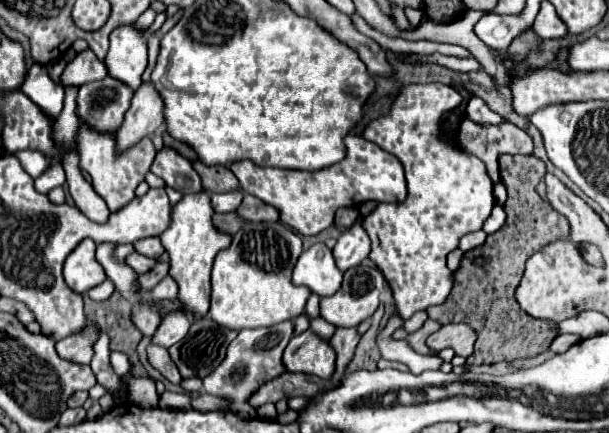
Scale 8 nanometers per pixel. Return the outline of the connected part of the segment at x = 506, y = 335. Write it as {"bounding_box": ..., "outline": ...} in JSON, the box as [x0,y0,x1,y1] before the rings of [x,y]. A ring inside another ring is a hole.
{"bounding_box":[427,155,569,365],"outline":[[[501,155],[499,157],[501,181],[507,187],[505,225],[487,235],[487,241],[461,259],[459,269],[453,273],[453,289],[445,303],[429,307],[427,315],[437,323],[469,323],[477,331],[477,341],[473,353],[467,357],[469,365],[481,363],[499,363],[515,361],[525,357],[535,357],[549,349],[551,341],[557,337],[559,325],[555,321],[535,319],[523,313],[515,301],[515,285],[519,285],[523,265],[529,259],[529,253],[537,253],[553,241],[569,237],[569,221],[561,213],[553,211],[547,201],[543,201],[535,187],[545,175],[545,163],[535,155]],[[473,257],[489,257],[489,263],[483,267],[473,265]]]}

